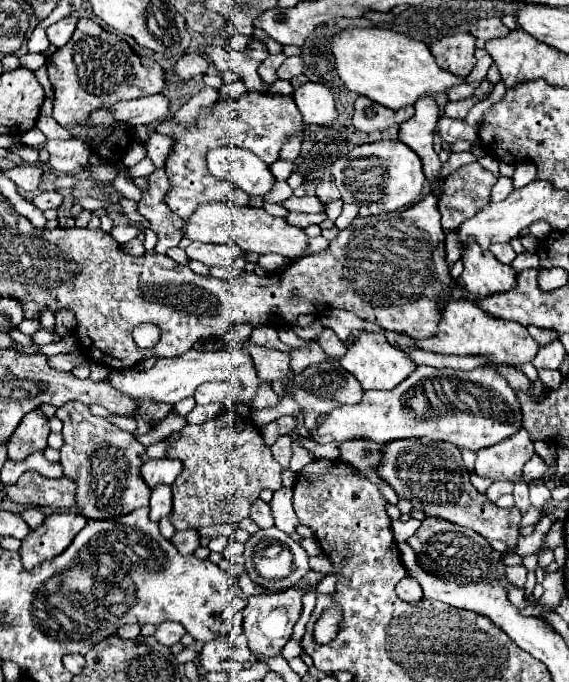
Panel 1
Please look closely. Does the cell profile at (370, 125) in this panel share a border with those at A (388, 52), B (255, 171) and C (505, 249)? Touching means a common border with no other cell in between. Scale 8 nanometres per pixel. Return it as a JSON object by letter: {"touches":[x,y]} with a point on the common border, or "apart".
{"A":{"touches":[383,104]},"B":"apart","C":"apart"}

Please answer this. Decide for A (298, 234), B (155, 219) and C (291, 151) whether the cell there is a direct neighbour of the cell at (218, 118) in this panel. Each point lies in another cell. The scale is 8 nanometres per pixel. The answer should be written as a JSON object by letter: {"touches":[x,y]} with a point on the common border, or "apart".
{"A":{"touches":[216,201]},"B":{"touches":[166,194]},"C":{"touches":[287,140]}}

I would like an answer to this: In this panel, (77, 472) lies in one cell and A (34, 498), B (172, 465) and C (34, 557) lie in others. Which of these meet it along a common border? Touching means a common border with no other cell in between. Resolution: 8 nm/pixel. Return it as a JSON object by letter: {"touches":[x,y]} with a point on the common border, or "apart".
{"A":{"touches":[75,488]},"B":{"touches":[142,477]},"C":{"touches":[82,516]}}

